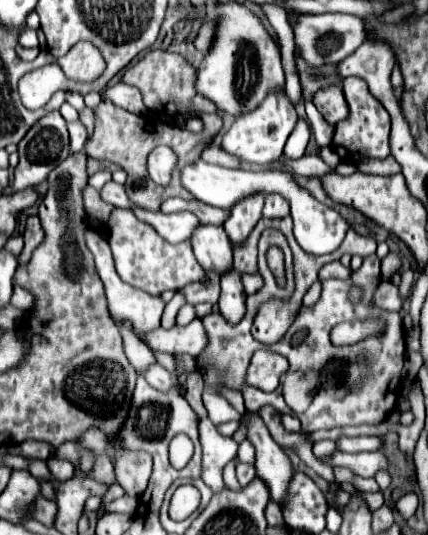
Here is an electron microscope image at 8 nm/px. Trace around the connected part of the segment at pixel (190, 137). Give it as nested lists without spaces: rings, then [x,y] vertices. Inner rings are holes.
[[[101,102],[97,104],[97,108],[93,110],[95,112],[95,130],[91,134],[91,138],[87,140],[85,144],[85,154],[89,158],[95,158],[95,160],[109,160],[109,162],[115,162],[119,164],[125,172],[127,172],[127,182],[125,182],[125,190],[127,190],[127,196],[133,204],[141,206],[141,208],[147,208],[147,210],[153,210],[157,212],[161,202],[169,196],[181,196],[181,198],[193,198],[193,194],[189,194],[183,186],[181,186],[181,180],[179,180],[179,174],[181,174],[181,168],[187,166],[187,164],[194,163],[200,158],[203,146],[201,146],[201,140],[203,138],[209,138],[209,136],[215,136],[221,126],[223,126],[223,120],[219,114],[197,114],[201,120],[203,120],[203,130],[193,134],[193,132],[187,132],[187,130],[179,130],[175,126],[169,126],[169,124],[161,124],[161,122],[153,122],[153,120],[147,120],[143,116],[137,116],[137,114],[131,114],[131,112],[125,112],[121,108],[115,108],[111,102]],[[159,144],[165,144],[169,148],[173,148],[177,154],[179,154],[179,164],[175,166],[169,186],[157,186],[151,178],[149,178],[149,172],[147,172],[147,156],[153,148],[157,148]]]

